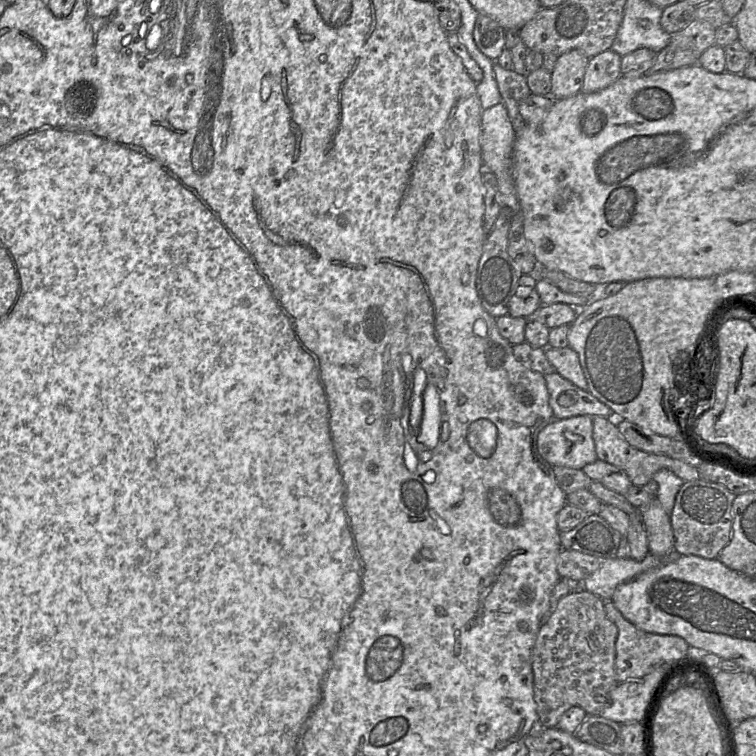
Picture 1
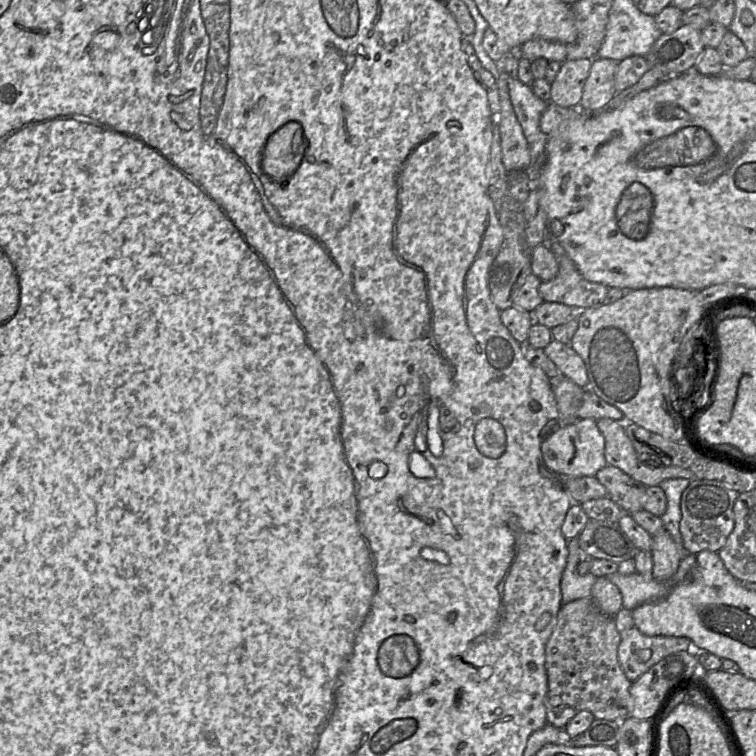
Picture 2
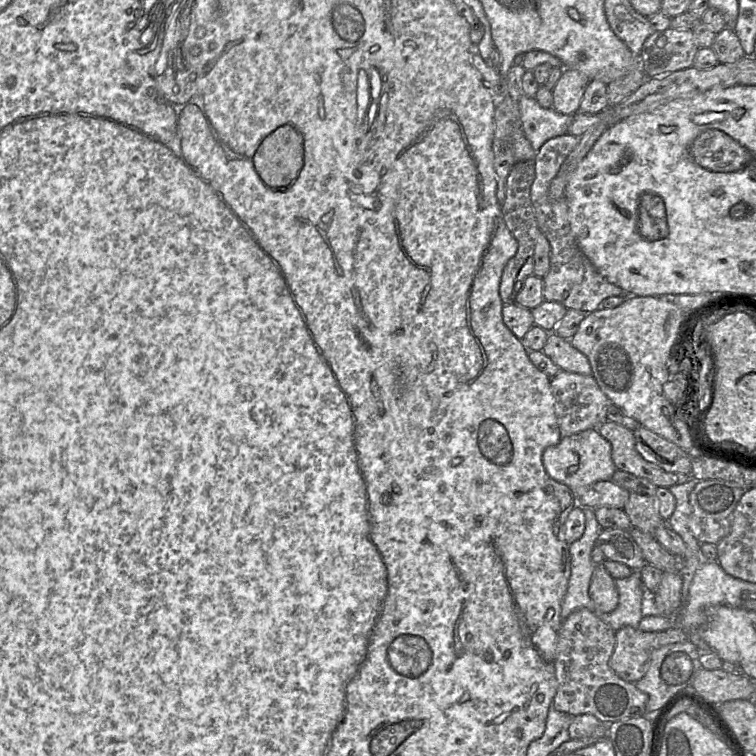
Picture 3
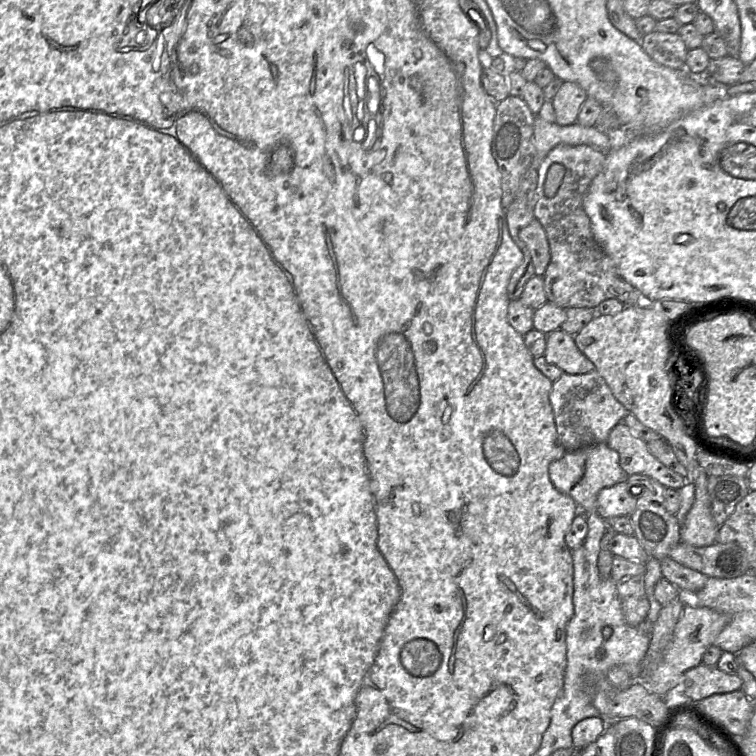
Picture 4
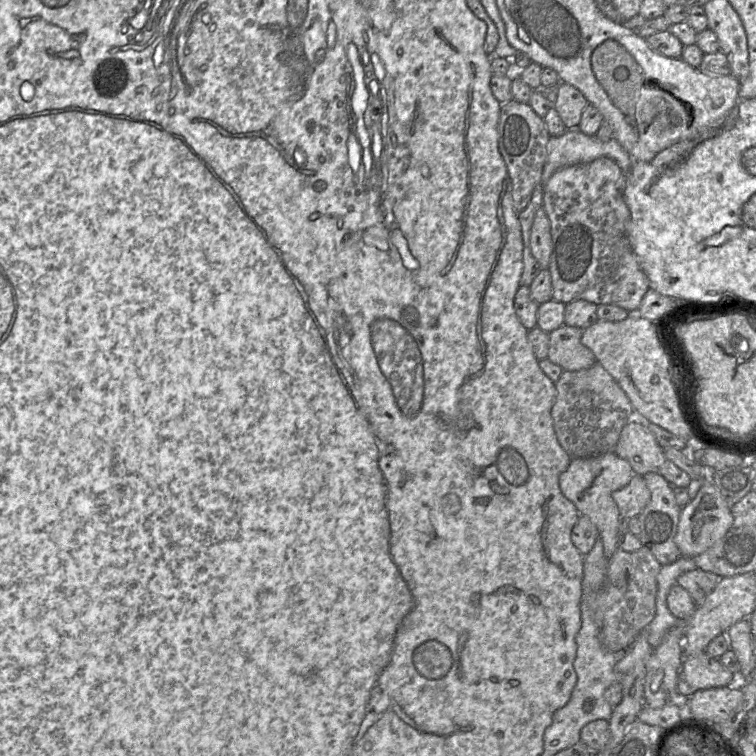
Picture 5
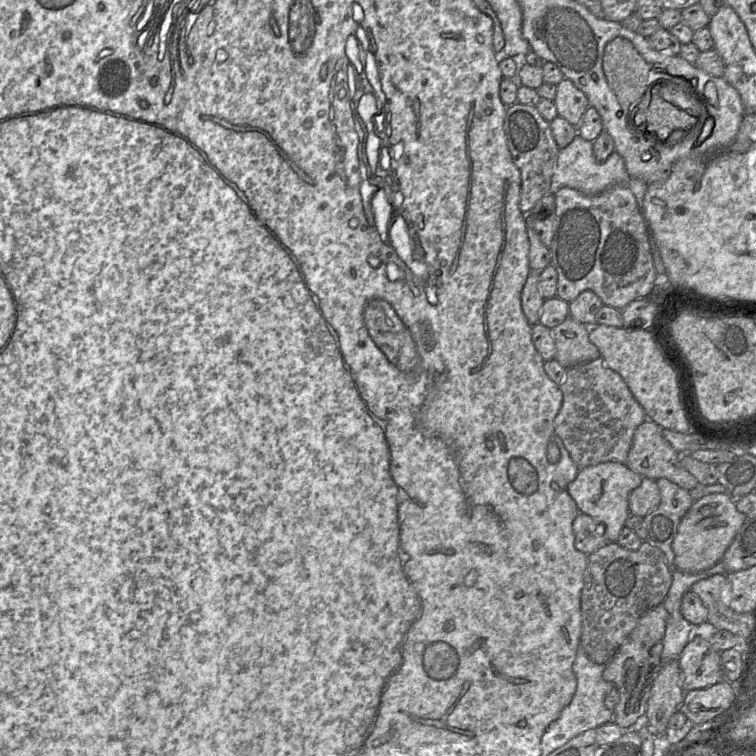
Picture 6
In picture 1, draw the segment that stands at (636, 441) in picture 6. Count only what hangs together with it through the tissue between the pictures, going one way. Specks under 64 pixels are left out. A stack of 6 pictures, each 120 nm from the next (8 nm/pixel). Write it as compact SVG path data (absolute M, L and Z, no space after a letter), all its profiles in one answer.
M592 417L593 418L593 440L596 454L599 460L621 468L626 472L633 485L644 486L652 482L653 475L661 469L672 471L685 482L700 478L697 462L686 463L665 455L653 454L639 450L631 446L621 435L617 425L616 417Z

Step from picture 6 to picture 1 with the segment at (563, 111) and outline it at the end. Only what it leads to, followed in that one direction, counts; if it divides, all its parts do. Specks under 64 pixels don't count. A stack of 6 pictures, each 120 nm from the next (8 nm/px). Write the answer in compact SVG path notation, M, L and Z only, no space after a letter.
M580 50L560 55L551 75L551 94L554 100L565 99L582 91L590 58Z

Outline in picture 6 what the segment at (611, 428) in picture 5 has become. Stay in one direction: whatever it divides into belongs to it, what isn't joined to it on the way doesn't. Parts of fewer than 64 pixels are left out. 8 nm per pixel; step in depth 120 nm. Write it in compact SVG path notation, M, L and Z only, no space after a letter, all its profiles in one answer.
M600 357L567 368L559 388L563 400L554 429L577 467L609 461L626 464L634 432L646 414L622 377Z

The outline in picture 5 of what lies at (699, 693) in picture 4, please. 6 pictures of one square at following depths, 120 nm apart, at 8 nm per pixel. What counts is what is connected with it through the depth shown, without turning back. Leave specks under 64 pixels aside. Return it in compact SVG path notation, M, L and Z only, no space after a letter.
M704 651L684 658L678 676L677 690L683 696L689 697L698 690L725 687L735 683L737 684L736 675L724 667L718 658L713 658Z

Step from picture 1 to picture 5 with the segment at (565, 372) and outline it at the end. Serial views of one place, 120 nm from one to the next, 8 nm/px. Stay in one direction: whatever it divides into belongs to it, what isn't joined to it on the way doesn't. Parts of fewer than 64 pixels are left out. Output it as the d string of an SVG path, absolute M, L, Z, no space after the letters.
M563 325L549 333L548 359L563 371L580 371L597 363L593 352L581 343L582 329Z

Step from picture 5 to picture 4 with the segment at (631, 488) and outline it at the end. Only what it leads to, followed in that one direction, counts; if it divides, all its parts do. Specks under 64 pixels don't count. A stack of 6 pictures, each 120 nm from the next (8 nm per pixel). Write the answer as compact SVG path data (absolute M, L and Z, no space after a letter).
M624 479L612 487L603 488L597 496L596 512L604 519L609 520L618 516L630 516L636 509L637 498L631 494L631 488Z

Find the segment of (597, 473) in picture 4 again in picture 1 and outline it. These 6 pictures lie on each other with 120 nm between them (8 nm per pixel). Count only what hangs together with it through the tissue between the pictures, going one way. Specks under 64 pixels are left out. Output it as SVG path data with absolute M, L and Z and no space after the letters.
M579 415L565 419L552 419L537 434L536 452L550 466L583 469L598 460L593 440L593 418Z

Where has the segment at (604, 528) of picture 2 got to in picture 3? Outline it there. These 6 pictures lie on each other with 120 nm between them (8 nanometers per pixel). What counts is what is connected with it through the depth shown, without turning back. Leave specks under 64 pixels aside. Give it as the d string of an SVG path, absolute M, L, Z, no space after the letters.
M602 529L596 540L596 546L602 550L606 560L623 563L633 571L639 571L647 564L629 530Z

